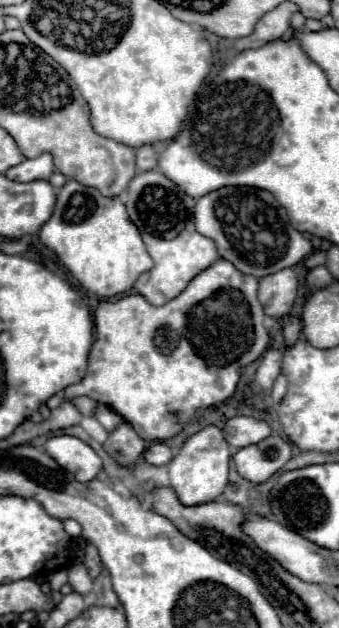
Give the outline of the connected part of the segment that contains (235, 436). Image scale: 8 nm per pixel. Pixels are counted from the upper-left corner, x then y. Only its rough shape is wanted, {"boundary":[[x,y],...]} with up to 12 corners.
{"boundary":[[236,416],[224,424],[232,448],[258,444],[272,434],[266,420]]}

